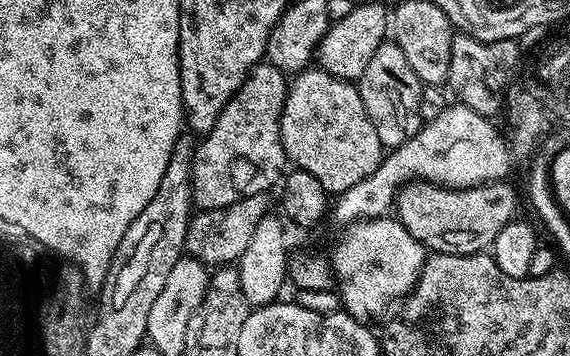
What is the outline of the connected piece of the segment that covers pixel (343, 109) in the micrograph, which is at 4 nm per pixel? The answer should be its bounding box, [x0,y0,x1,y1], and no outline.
[281,69,383,193]

